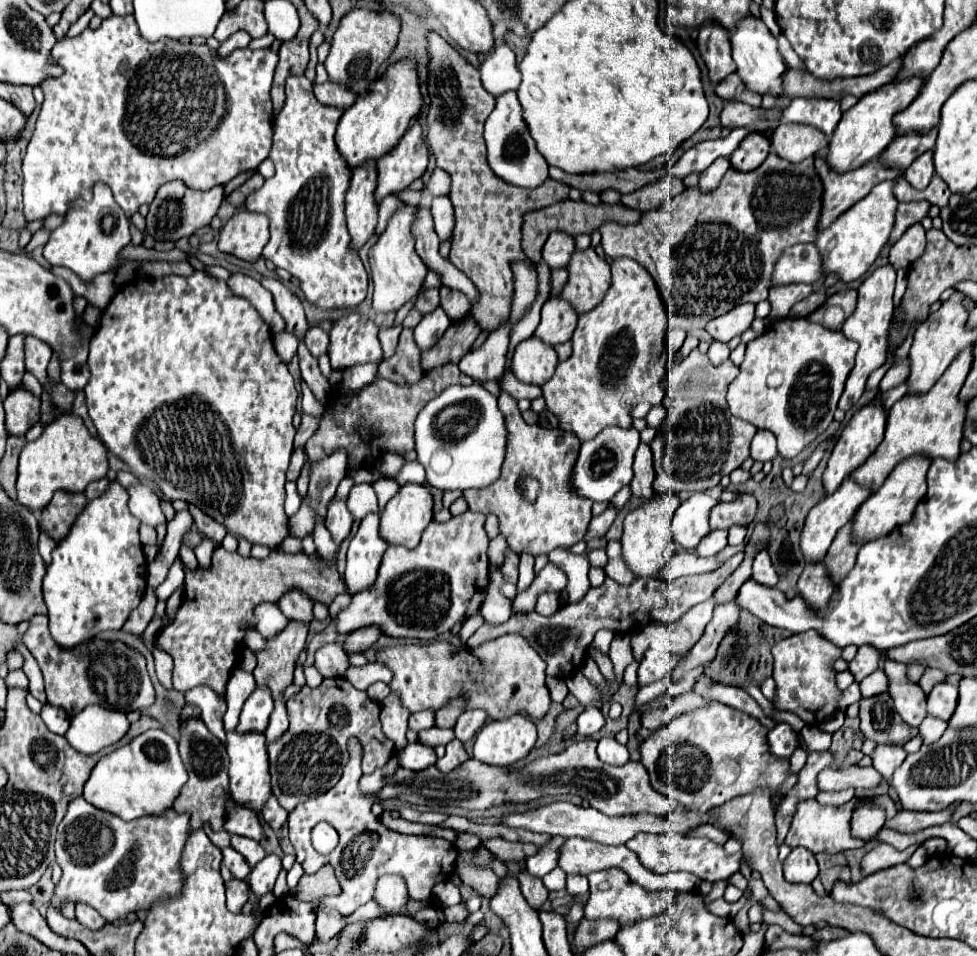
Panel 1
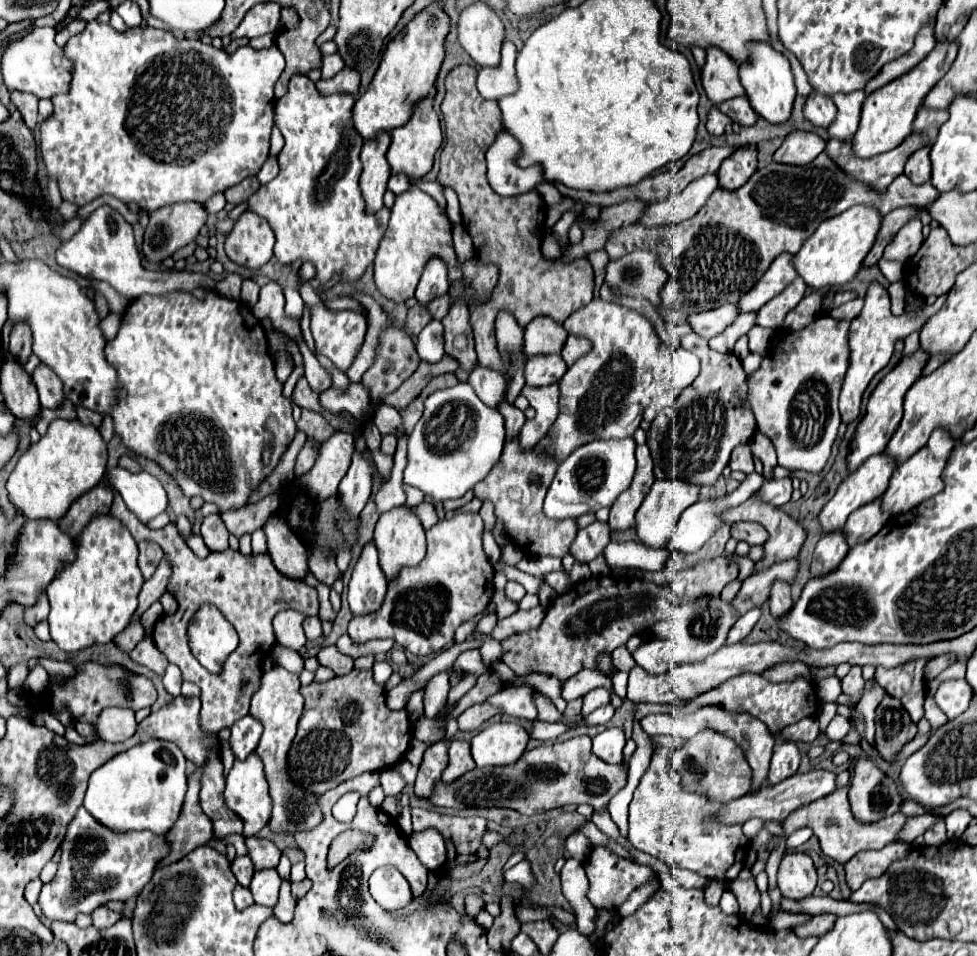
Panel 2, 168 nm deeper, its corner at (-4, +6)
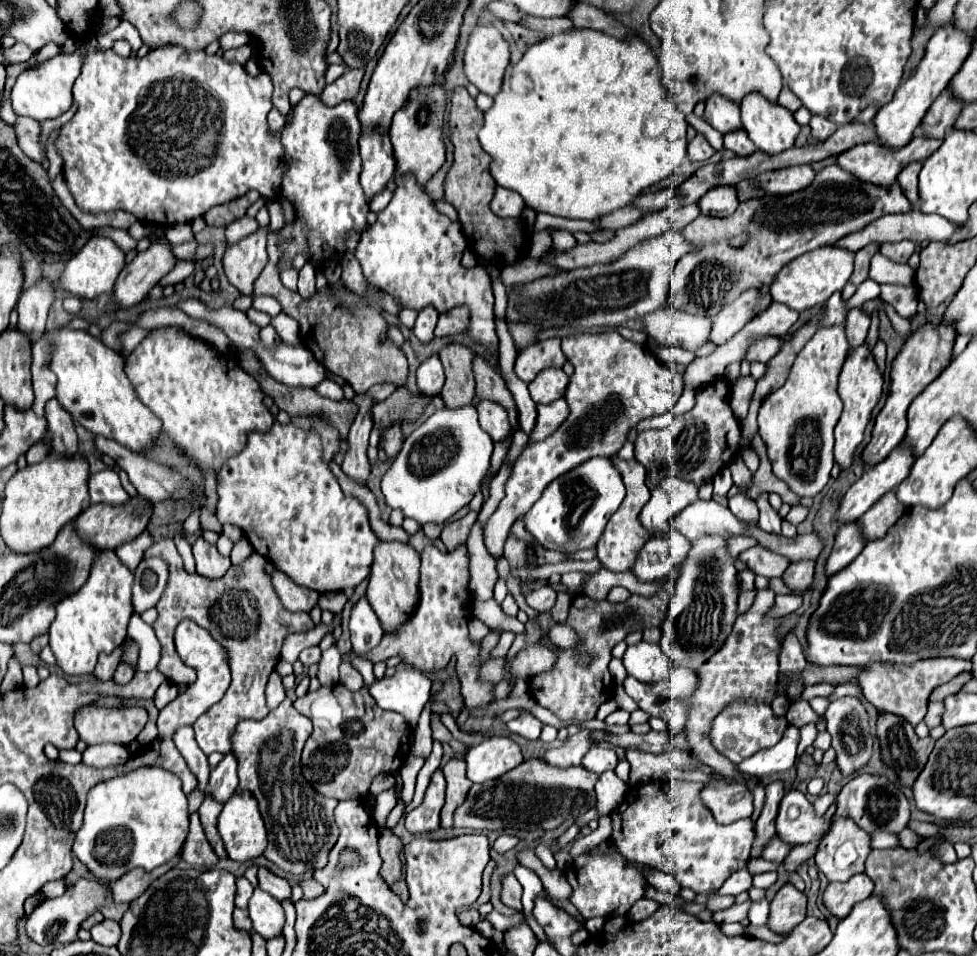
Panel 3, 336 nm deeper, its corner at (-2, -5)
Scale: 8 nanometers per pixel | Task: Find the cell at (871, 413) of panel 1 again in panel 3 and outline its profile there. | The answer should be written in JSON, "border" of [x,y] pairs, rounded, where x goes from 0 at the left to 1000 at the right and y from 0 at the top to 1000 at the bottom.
{"border":[[[947,340],[947,342],[939,344],[926,357],[924,365],[920,367],[920,371],[914,378],[912,403],[910,403],[908,419],[906,419],[904,428],[900,430],[900,434],[896,438],[898,442],[894,447],[894,453],[892,453],[892,461],[883,470],[883,482],[885,482],[887,488],[892,486],[892,476],[889,474],[894,474],[894,486],[898,486],[922,463],[922,459],[926,455],[926,449],[928,449],[928,436],[926,436],[928,434],[928,426],[971,382],[975,359],[977,359],[975,346],[963,346],[963,342],[953,342],[953,340]]]}

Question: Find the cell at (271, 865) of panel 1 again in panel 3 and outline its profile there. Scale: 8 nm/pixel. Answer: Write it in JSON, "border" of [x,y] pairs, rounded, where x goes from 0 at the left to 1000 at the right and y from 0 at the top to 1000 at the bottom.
{"border":[[[261,928],[253,951],[259,963],[259,972],[267,976],[271,982],[277,982],[290,974],[292,965],[290,949],[284,940],[279,940],[279,936],[269,932],[267,928]]]}

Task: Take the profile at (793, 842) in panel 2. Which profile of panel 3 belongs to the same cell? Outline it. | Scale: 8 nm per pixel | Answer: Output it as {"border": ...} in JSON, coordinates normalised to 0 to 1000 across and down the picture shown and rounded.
{"border":[[[845,829],[843,832],[839,832],[834,839],[832,840],[833,848],[835,853],[842,854],[846,846],[856,839],[857,832],[852,829]]]}

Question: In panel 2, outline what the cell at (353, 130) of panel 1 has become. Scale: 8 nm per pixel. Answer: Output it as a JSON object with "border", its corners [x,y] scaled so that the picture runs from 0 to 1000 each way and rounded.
{"border":[[[439,4],[433,8],[415,29],[396,46],[390,67],[376,92],[374,98],[361,111],[361,128],[367,140],[378,146],[388,138],[398,138],[406,132],[412,132],[419,121],[421,113],[427,105],[435,103],[439,94],[445,90],[451,65],[455,61],[453,44],[460,36],[460,17],[453,10],[453,4]]]}

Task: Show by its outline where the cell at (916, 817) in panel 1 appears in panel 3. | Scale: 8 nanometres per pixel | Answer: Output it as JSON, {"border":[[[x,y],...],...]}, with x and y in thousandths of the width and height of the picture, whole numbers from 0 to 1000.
{"border":[[[855,853],[834,892],[834,903],[849,922],[867,922],[871,915],[885,911],[889,892],[892,873],[881,869],[873,857]]]}

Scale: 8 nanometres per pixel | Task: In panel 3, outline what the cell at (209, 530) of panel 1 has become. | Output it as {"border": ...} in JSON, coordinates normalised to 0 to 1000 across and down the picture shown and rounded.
{"border":[[[202,562],[202,566],[198,568],[198,583],[202,587],[202,599],[210,604],[226,604],[236,593],[236,587],[208,562]]]}

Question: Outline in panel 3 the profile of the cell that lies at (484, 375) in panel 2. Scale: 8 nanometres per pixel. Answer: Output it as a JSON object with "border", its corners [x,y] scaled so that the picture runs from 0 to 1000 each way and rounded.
{"border":[[[494,417],[488,424],[490,430],[490,442],[492,447],[503,455],[505,461],[517,461],[523,455],[523,445],[519,438],[519,430],[505,419]]]}

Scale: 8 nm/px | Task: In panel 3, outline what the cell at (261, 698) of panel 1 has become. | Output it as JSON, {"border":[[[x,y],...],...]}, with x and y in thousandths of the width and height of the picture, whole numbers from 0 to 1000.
{"border":[[[232,788],[228,796],[216,806],[214,821],[210,829],[222,832],[222,838],[230,840],[243,825],[245,813],[243,813],[243,792],[238,788]]]}

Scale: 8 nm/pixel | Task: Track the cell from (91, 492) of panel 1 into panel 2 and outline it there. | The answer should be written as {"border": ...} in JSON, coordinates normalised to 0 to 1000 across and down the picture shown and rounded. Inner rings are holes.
{"border":[[[118,515],[118,527],[114,531],[114,540],[118,540],[132,556],[134,561],[138,563],[138,567],[144,567],[144,565],[157,565],[159,569],[163,569],[169,577],[169,584],[173,586],[175,590],[175,607],[171,611],[171,619],[181,628],[183,636],[179,642],[171,642],[171,644],[165,644],[159,653],[159,674],[161,678],[171,686],[171,690],[179,697],[183,697],[185,701],[186,709],[188,712],[193,712],[202,715],[206,721],[206,743],[204,745],[204,757],[206,757],[206,764],[212,766],[212,768],[222,768],[226,766],[228,762],[236,762],[245,751],[253,749],[255,745],[255,732],[257,728],[265,722],[265,711],[267,711],[267,697],[269,697],[269,690],[277,684],[279,676],[284,674],[284,665],[281,665],[281,659],[279,659],[279,646],[284,640],[288,638],[304,638],[312,644],[322,644],[324,638],[327,638],[327,628],[324,628],[324,617],[314,613],[312,609],[308,607],[298,607],[294,603],[290,603],[288,598],[284,598],[284,594],[279,592],[277,584],[271,579],[257,579],[257,582],[249,582],[245,575],[230,575],[230,577],[218,577],[214,579],[210,586],[202,584],[193,571],[187,567],[185,559],[181,556],[181,552],[177,548],[171,548],[169,552],[165,554],[153,554],[146,546],[142,546],[136,536],[128,529],[128,525],[124,523],[124,519]],[[206,632],[218,632],[226,638],[226,642],[232,646],[232,651],[243,659],[245,663],[245,678],[232,688],[230,697],[228,697],[228,703],[226,705],[216,705],[211,701],[204,691],[198,686],[195,680],[193,680],[193,672],[191,672],[191,653],[193,649],[198,646],[200,638],[204,638]]]}

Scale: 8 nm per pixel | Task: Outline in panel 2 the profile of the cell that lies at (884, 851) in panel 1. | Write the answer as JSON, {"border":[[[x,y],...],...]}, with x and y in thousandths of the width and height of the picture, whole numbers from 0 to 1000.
{"border":[[[912,881],[902,889],[887,889],[875,893],[867,904],[865,904],[865,921],[871,933],[879,931],[881,925],[889,918],[900,918],[914,900],[926,897],[932,891],[930,883],[920,883]]]}

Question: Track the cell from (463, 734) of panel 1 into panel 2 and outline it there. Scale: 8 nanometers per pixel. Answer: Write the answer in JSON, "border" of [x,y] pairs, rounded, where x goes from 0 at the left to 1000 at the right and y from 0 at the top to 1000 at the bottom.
{"border":[[[521,718],[515,720],[513,724],[505,726],[501,730],[503,736],[513,738],[519,749],[523,751],[537,751],[537,753],[548,753],[550,751],[550,741],[546,732],[548,720],[546,718]]]}

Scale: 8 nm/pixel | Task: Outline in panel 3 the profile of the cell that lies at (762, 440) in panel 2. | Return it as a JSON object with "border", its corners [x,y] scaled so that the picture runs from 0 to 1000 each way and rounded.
{"border":[[[777,516],[777,520],[775,520],[775,530],[777,530],[777,549],[779,549],[779,553],[783,553],[783,555],[797,555],[799,553],[799,541],[797,541],[797,537],[787,528],[787,516]]]}

